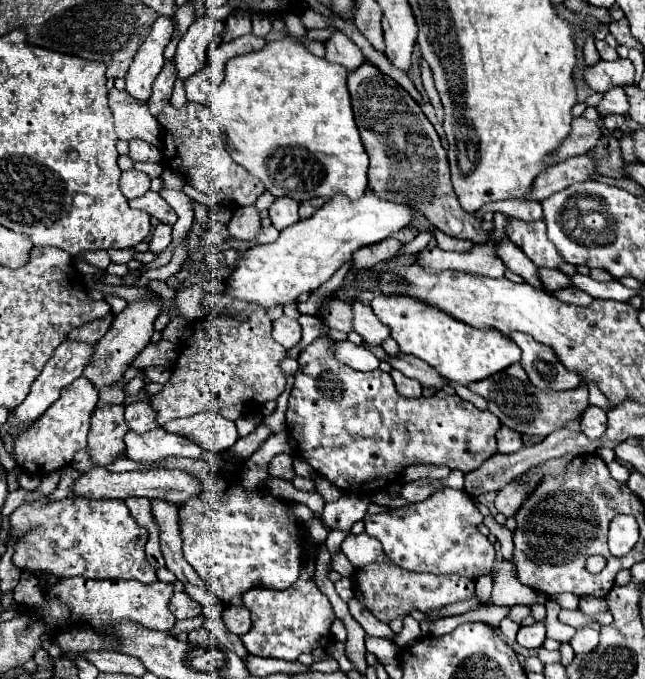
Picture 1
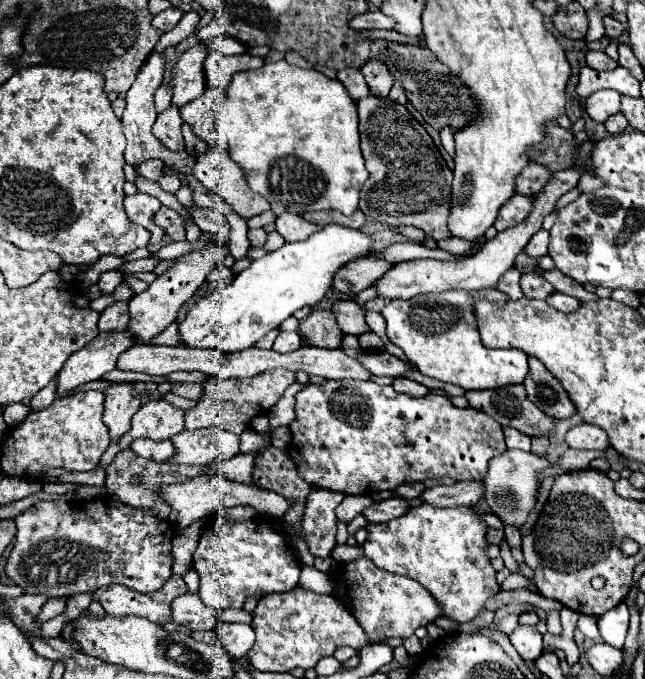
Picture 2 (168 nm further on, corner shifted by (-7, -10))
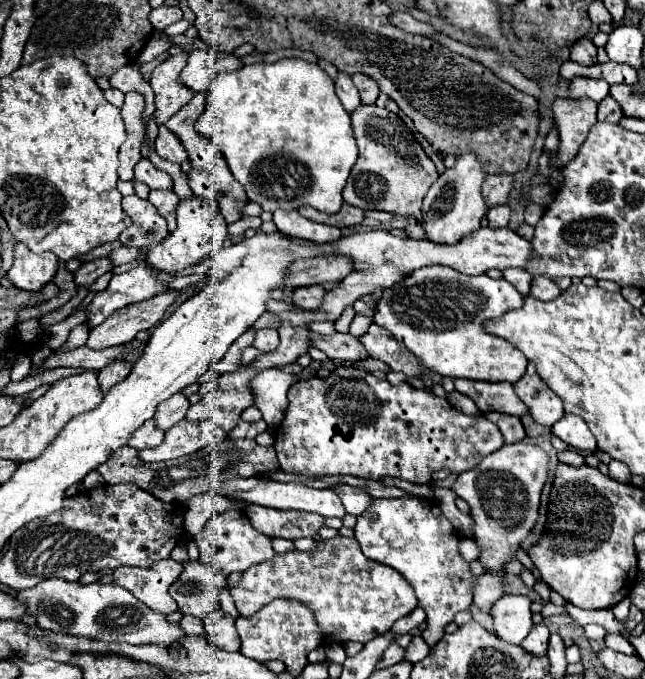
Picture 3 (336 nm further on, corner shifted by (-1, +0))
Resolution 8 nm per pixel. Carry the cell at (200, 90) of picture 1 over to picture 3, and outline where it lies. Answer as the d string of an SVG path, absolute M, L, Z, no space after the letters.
M197 92L193 96L193 100L183 110L179 110L165 126L179 138L179 142L183 142L183 148L189 154L191 170L187 174L187 180L189 180L189 188L193 190L193 194L203 196L211 202L217 202L223 218L227 220L227 224L231 224L231 222L237 222L243 218L243 208L247 204L247 196L245 196L243 186L239 182L235 182L235 178L231 176L223 154L211 142L207 142L207 138L203 138L199 132L195 132L195 122L203 114L203 110L205 110L205 92Z

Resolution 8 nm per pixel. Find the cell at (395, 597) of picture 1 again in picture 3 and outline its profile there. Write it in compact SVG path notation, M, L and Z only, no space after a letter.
M335 536L331 540L317 540L311 552L291 550L291 552L275 554L271 562L251 566L251 570L243 572L241 582L231 588L231 598L235 602L239 616L245 616L245 618L259 612L263 606L267 606L277 598L299 600L313 610L315 622L319 624L319 630L323 634L323 644L345 644L349 640L367 644L377 634L391 630L395 620L407 616L417 606L415 592L397 570L365 558L359 548L359 542L355 538L345 538L345 536Z

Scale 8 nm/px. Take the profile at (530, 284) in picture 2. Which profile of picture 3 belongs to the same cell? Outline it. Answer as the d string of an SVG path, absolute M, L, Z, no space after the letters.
M509 268L509 270L503 270L503 278L507 282L511 282L523 296L529 294L529 288L531 288L531 274L525 272L523 268Z

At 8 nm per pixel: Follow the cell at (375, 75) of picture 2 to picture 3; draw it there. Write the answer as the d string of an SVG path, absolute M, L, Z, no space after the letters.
M355 74L351 80L359 90L361 104L375 104L375 100L379 96L379 86L375 84L375 80L371 80L369 76L363 76L363 74Z

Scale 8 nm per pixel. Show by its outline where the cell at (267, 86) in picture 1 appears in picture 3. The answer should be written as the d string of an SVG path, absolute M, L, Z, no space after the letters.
M283 58L275 64L251 64L237 72L215 76L205 92L205 112L195 122L195 130L223 152L231 174L245 186L249 202L259 204L263 210L297 210L303 204L327 214L341 210L341 192L357 162L357 144L351 132L351 118L335 94L333 80L317 64L301 58Z

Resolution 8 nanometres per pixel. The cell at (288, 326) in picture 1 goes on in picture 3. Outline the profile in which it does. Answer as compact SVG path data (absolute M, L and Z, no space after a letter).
M263 328L263 330L257 330L255 332L255 342L253 346L257 350L263 350L263 352L273 352L279 344L279 334L275 328Z

